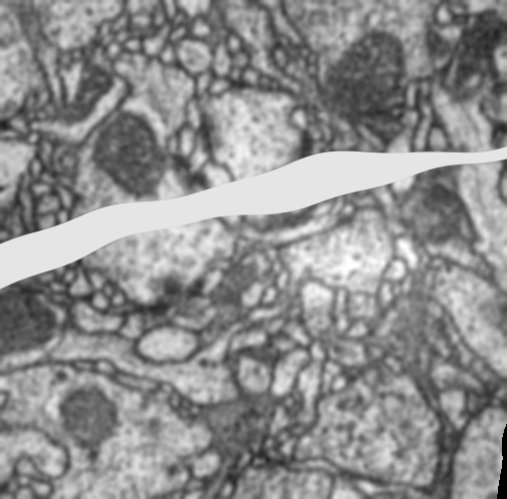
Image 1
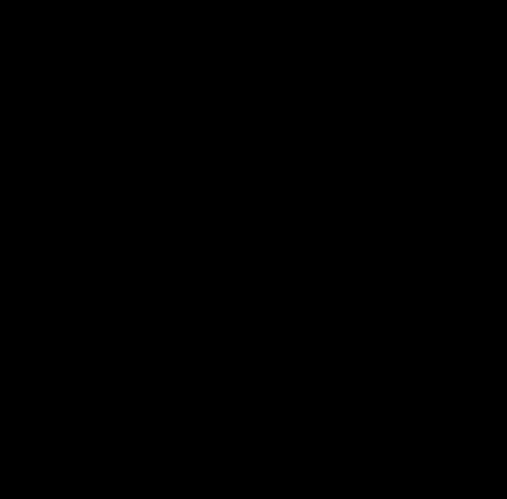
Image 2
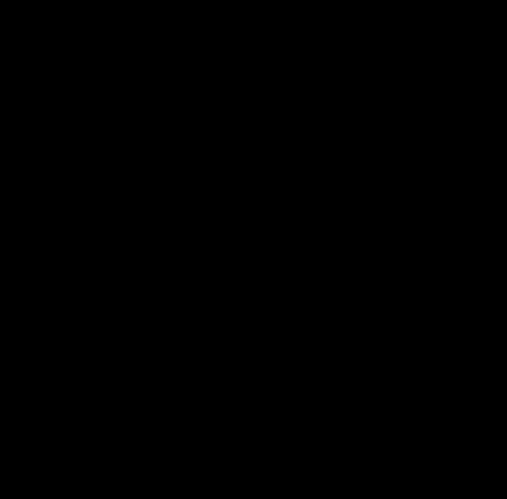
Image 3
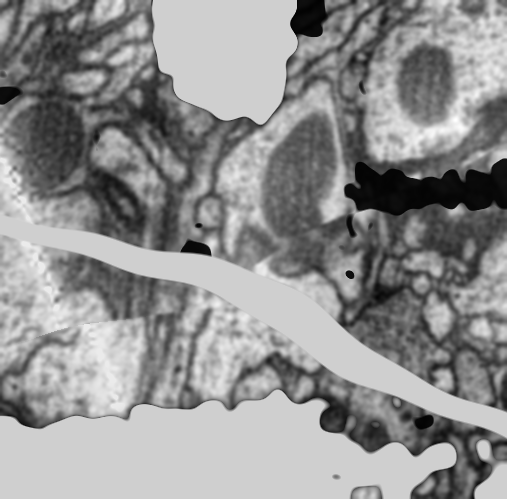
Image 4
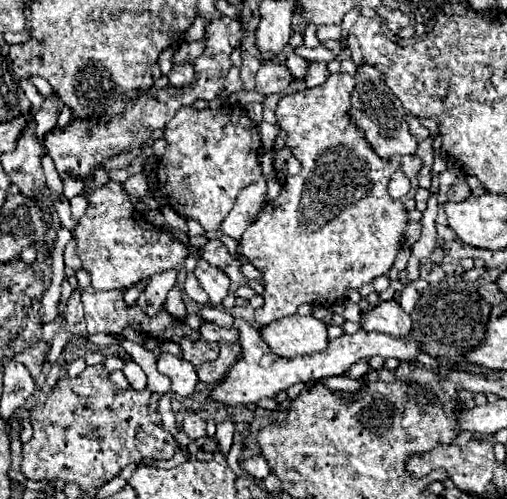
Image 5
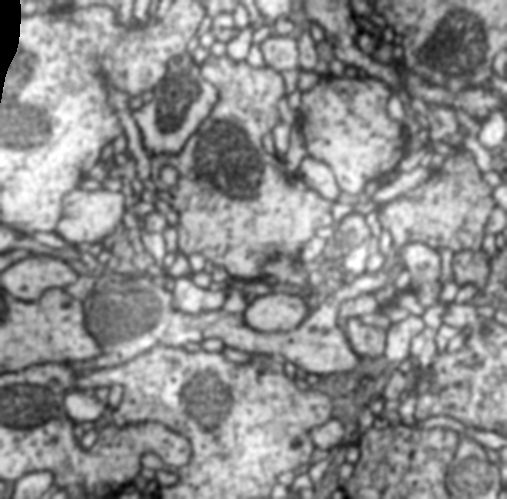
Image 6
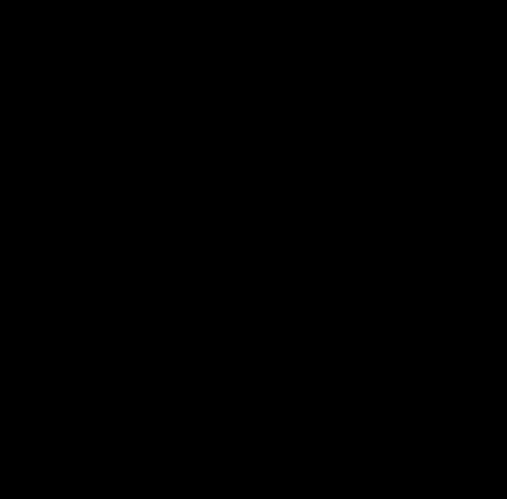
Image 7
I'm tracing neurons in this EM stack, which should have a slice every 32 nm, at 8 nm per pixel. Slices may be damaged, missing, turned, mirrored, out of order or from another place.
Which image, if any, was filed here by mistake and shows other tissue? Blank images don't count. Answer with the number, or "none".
4

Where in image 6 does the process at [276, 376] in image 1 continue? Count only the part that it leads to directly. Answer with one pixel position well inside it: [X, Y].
[397, 340]

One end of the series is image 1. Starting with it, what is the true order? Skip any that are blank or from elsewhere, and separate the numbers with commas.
1, 6, 5

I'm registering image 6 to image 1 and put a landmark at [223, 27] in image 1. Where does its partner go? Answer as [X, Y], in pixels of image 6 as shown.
[305, 21]

